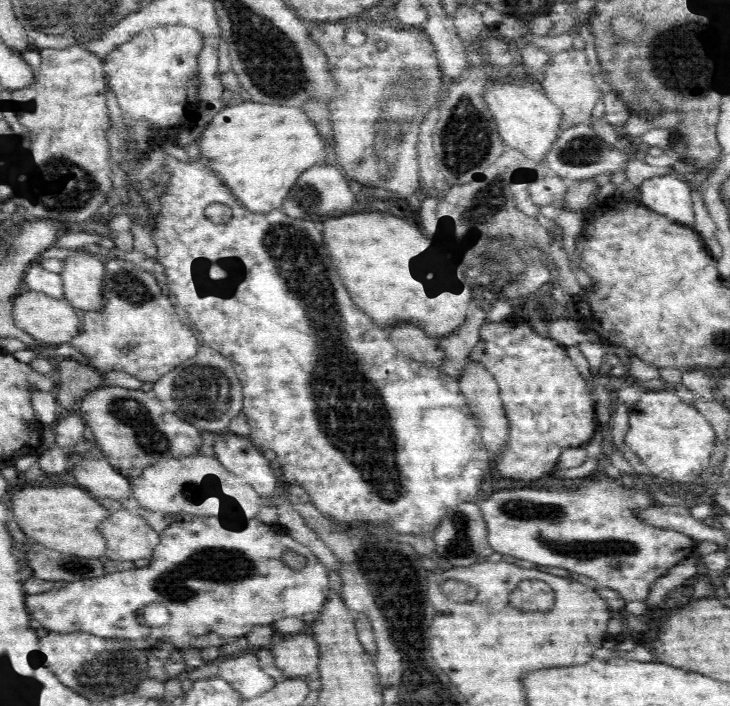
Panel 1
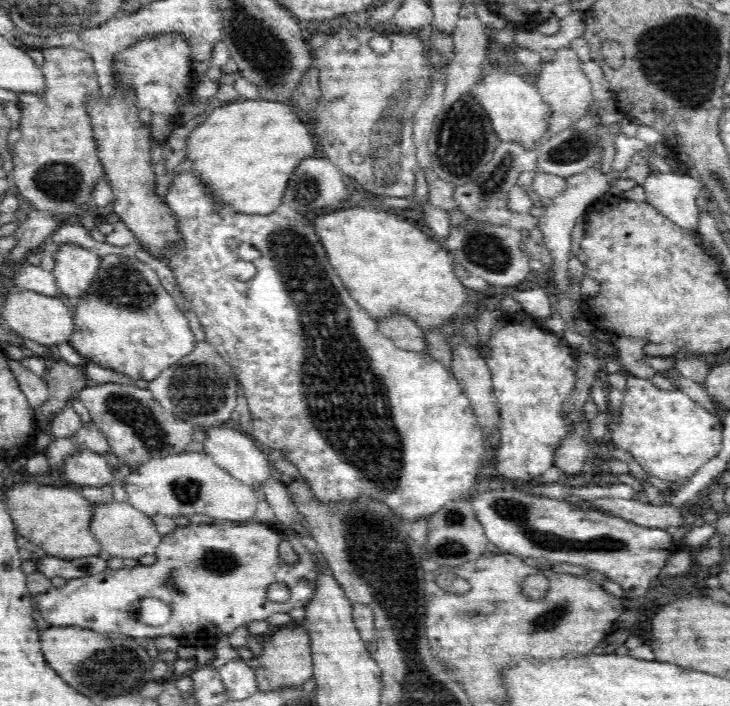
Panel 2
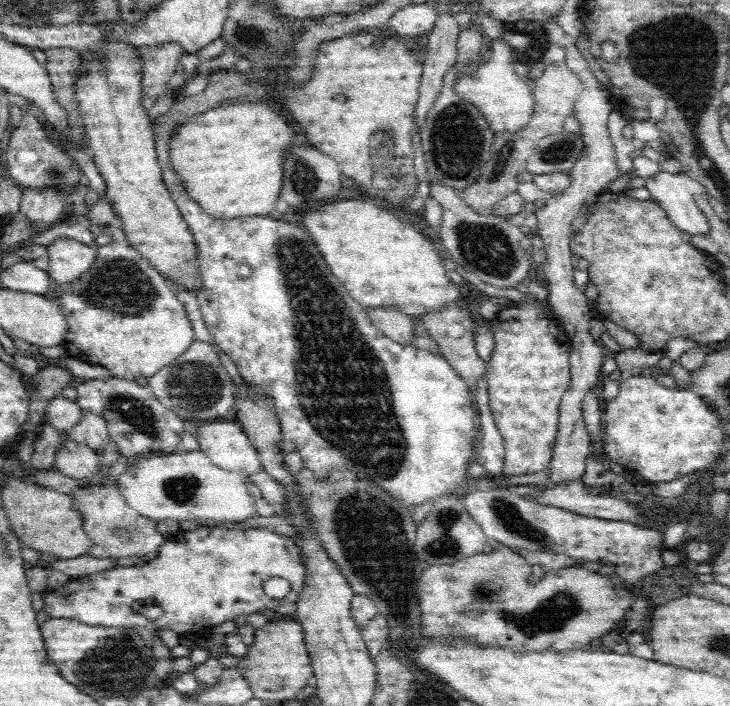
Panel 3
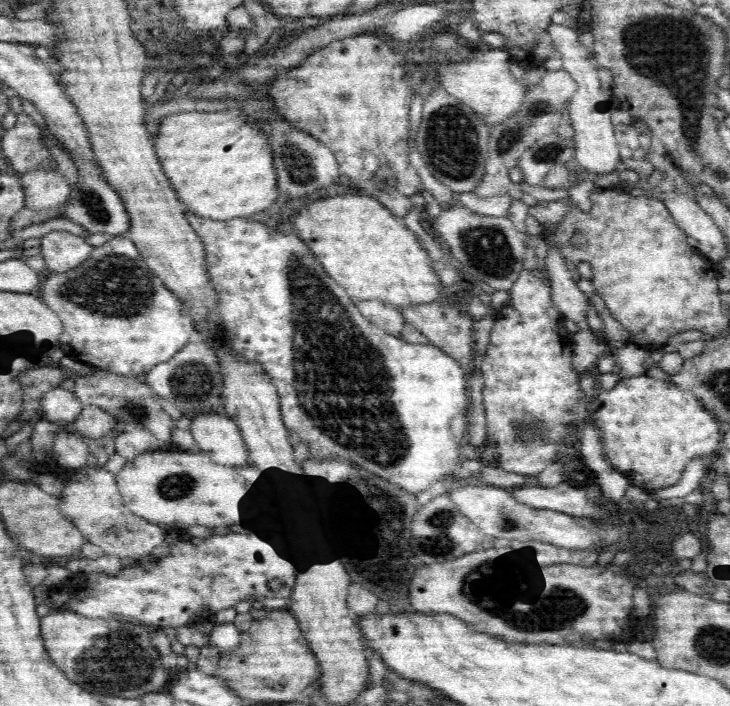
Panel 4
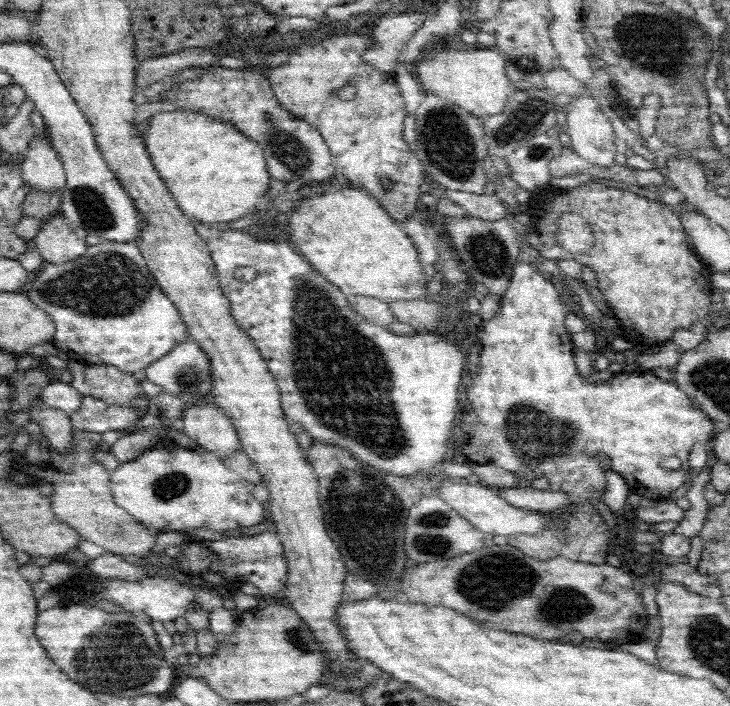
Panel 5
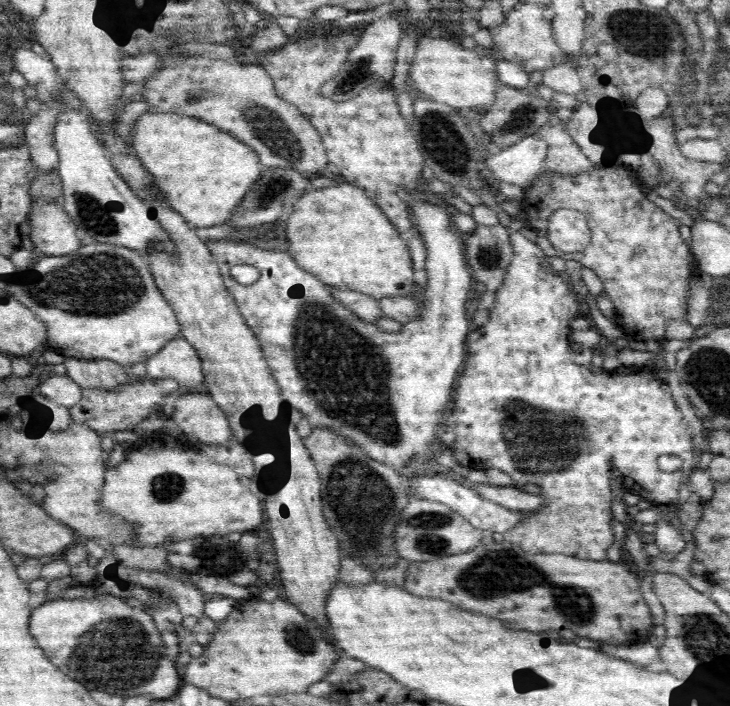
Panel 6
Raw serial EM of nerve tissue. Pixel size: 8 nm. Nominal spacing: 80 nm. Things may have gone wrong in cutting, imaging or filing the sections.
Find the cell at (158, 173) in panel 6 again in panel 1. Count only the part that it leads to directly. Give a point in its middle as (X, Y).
(259, 149)

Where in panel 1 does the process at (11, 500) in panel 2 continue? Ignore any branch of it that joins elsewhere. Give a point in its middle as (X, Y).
(64, 518)

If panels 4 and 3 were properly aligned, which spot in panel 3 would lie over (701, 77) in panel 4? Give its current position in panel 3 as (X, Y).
(701, 77)

